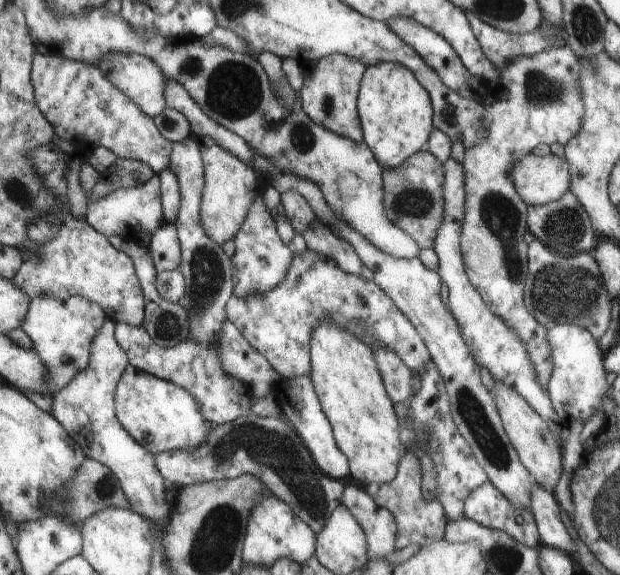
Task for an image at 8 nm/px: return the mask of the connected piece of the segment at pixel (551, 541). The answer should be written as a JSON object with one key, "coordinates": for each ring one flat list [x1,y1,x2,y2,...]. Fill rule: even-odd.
{"coordinates":[[534,485,530,509,532,509,534,521,538,525,538,537,544,547,554,547,568,555,576,555,574,541,568,535,568,531,558,515,562,507,558,505,558,501,552,495,554,495,554,491,546,491,546,489,540,489,538,485]]}

